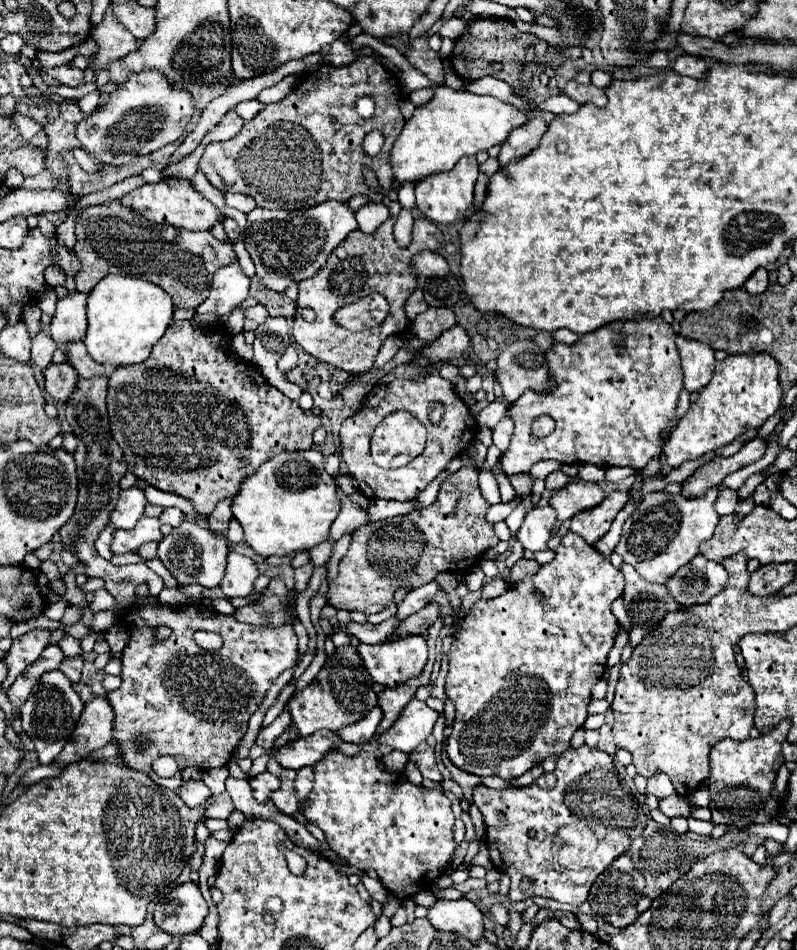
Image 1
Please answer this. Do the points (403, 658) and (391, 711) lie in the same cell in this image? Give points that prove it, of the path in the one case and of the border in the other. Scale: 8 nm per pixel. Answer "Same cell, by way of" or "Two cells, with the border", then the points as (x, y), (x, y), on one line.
Two cells, with the border (386, 687), (394, 688), (413, 678), (417, 678), (428, 662)

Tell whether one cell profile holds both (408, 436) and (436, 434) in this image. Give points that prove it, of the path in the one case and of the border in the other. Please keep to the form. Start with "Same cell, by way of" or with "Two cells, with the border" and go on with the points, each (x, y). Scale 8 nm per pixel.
Two cells, with the border (407, 464), (413, 458), (423, 453), (426, 446), (426, 428), (411, 413), (397, 411)

